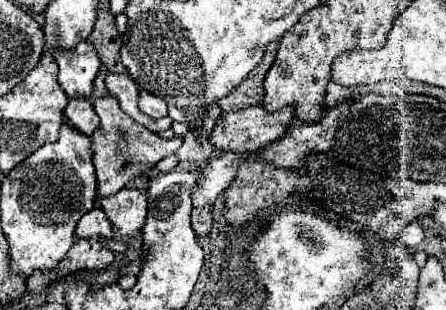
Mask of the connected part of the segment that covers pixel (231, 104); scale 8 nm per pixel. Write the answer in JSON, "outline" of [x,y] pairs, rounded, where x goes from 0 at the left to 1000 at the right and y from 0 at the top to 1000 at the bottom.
{"outline":[[[610,139],[610,152],[596,158],[587,203],[552,248],[552,261],[543,261],[543,274],[534,274],[507,319],[498,319],[498,332],[489,332],[498,352],[493,377],[516,358],[538,358],[538,352],[578,339],[587,326],[587,294],[592,294],[587,261],[619,190],[619,158],[623,158],[623,139]]]}

